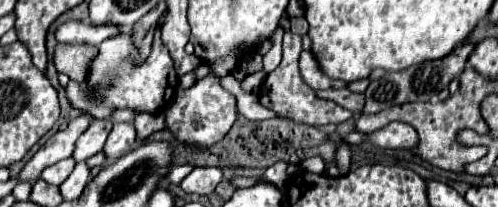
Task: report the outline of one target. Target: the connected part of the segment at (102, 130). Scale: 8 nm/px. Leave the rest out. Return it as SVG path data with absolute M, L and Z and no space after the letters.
M94 120L90 124L90 128L78 138L72 158L76 162L82 162L82 160L88 160L90 156L98 154L104 148L104 142L106 142L110 130L112 130L112 122L110 120Z

